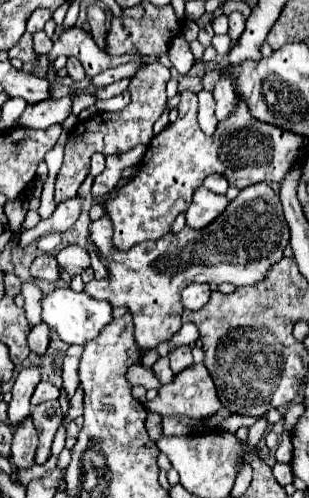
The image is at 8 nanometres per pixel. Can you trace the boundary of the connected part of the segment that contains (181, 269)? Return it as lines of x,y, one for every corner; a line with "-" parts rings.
255,183
251,187
245,187
239,191
239,195
229,203
229,207
205,229
193,231
185,227
181,233
173,235
167,233
165,237
157,241
145,241
141,245
135,245
129,251
117,251
111,243
113,237
113,225
107,217
101,217
97,221
89,223
89,235
91,241
103,251
103,255
109,259
109,277
105,281
91,281
85,285
85,293
95,299
105,299
113,307
123,305
131,311
133,323
135,323
135,341
143,351
149,351
157,347
163,341
169,341
179,329
181,329
181,291
189,283
233,283
237,287
241,285
253,285
265,279
269,267
277,263
277,259
283,259
283,251
289,243
289,225
285,223
279,195
273,191
269,183

